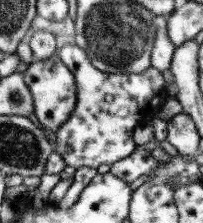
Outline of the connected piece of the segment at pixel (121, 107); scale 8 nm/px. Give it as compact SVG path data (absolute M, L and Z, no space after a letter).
M75 44L62 46L56 54L74 78L76 102L74 110L54 132L53 152L59 154L65 166L70 166L75 170L82 167L96 169L101 164L110 166L114 162L129 156L136 147L133 141L134 129L154 119L155 114L161 108L161 104L168 97L164 91L165 82L162 79L161 72L152 66L142 73L110 74L101 72L90 65L90 60Z

